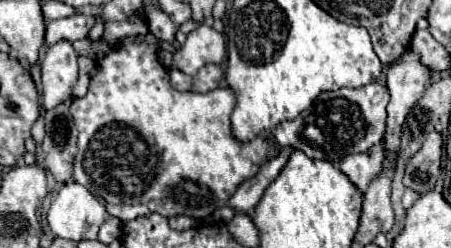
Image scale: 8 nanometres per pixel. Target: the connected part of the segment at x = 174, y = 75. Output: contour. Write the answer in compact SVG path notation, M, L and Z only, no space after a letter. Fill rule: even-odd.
M171 69L169 71L169 77L171 77L171 85L177 89L177 91L191 91L193 87L193 77L177 71L177 69Z

